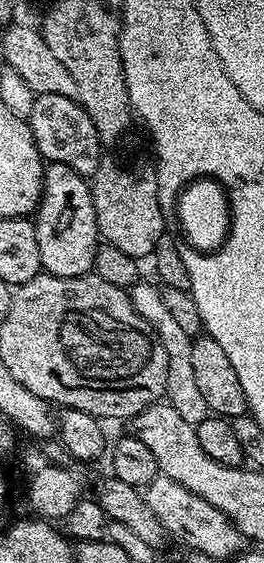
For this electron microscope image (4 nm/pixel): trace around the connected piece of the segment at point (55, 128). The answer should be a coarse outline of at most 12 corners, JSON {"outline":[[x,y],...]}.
{"outline":[[37,94],[28,124],[43,162],[89,179],[104,160],[75,98]]}

